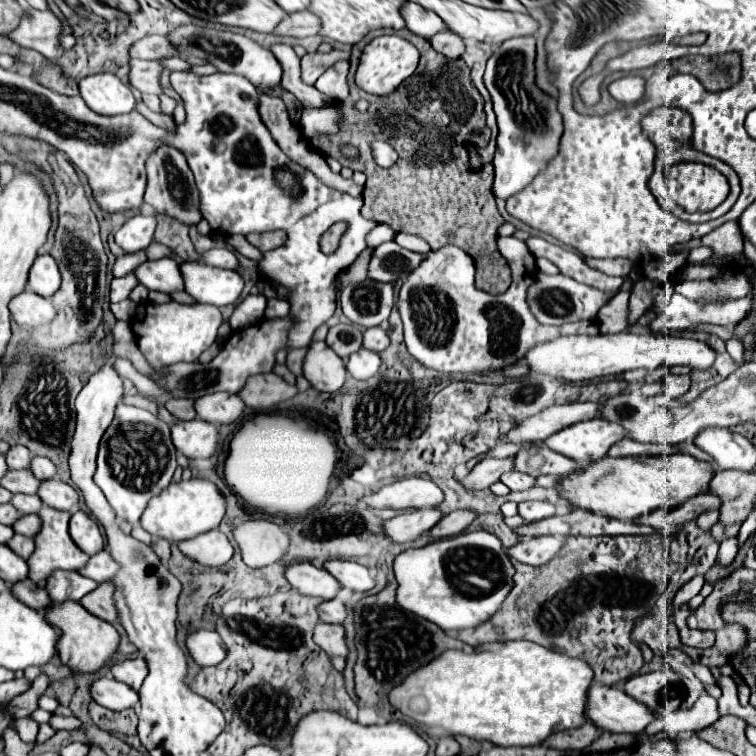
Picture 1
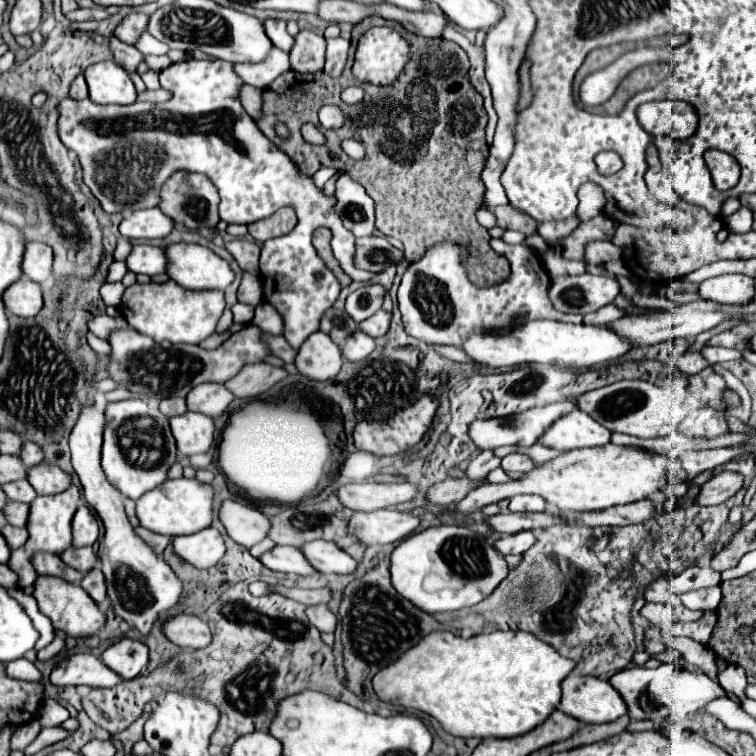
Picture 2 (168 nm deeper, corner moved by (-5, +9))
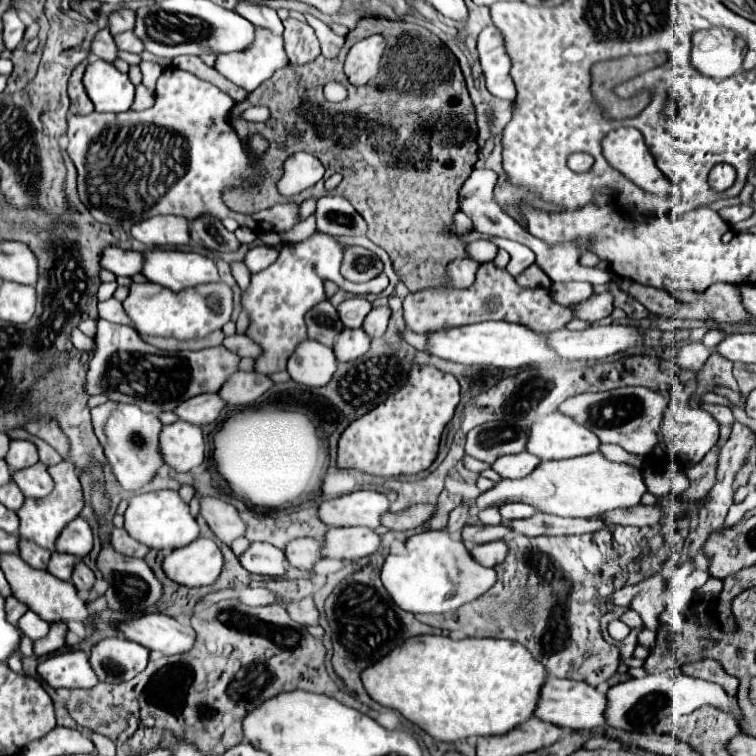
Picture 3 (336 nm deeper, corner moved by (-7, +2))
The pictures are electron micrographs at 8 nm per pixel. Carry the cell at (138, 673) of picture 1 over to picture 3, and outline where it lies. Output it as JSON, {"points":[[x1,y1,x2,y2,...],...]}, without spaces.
{"points":[[105,638,93,646,89,664,101,682,125,682,145,670,149,650,125,638]]}

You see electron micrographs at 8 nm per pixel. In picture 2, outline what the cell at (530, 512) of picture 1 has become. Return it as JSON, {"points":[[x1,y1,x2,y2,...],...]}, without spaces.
{"points":[[517,495,517,497,509,499,509,511,537,513,537,511,545,511,545,509,547,509,547,503,539,495]]}

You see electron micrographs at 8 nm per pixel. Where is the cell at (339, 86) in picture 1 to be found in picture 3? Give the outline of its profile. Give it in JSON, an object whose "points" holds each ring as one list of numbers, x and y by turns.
{"points":[[305,16,305,18,307,18,307,22,313,26,317,38,319,38,319,42,321,42,321,52,323,52,323,56,325,56,325,58,337,58,337,56,339,56,339,50,341,50,343,44,345,44,345,38,333,34,333,30,331,30,327,24,323,24,321,20,317,20,317,18,313,18,313,16]]}

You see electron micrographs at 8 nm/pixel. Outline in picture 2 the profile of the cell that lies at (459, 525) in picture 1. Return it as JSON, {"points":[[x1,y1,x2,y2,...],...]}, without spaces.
{"points":[[607,443,603,447,573,449,547,463,535,465,535,469,521,479,499,485,483,483,481,487,469,491,469,495,461,503,457,503,457,511,469,515,489,503,499,503,501,499,511,499,513,495,521,493,541,495,559,511,601,511,613,505,641,501,645,497,651,497,653,493,659,493,667,485,667,473,679,467,681,465,667,455,643,451,637,447,617,447,613,443]]}

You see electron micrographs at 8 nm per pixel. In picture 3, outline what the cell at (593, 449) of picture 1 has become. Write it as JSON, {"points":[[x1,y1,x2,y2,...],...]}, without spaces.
{"points":[[553,412,531,426,527,452,541,460,561,460,597,452,599,446,599,438,587,426,579,426,579,422,561,412]]}

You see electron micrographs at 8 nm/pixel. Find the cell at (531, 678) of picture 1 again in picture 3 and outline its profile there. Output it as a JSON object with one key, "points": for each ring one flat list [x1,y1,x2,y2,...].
{"points":[[415,636,409,638,407,642,403,642,401,646,397,646,391,654,387,654,385,658,381,658,379,662,375,662,373,666,369,666,363,674,363,686,367,690,367,694,381,706,387,708,395,708,397,712,401,712,407,720,415,722,417,726,421,726,427,734,431,734,435,740,441,742,457,742,457,740,467,740,473,736,503,736,507,732,511,732,515,726,519,726,521,722,527,722,529,718,535,716,535,706,539,700,539,690,543,688,543,682,547,682,549,674,547,668,541,662,535,662,535,658,529,654,529,650,525,646,521,646,515,640,503,640,503,638,465,638,465,640,453,640,449,636]]}

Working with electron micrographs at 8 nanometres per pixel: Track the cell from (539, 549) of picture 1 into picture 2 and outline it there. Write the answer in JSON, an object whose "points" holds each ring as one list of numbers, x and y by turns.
{"points":[[521,531,521,533,513,533,513,535,503,535,501,539,497,539,493,543,493,547,501,553,501,555,521,555,525,549,529,549,535,543,535,535,533,531]]}

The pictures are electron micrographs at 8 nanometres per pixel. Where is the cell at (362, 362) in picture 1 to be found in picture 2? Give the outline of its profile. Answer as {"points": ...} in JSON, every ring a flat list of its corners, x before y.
{"points":[[355,331,341,345,341,353,343,353,343,357,347,361,361,361,361,359,369,357,373,349,375,349,375,339,369,337,369,335,365,335,363,331]]}

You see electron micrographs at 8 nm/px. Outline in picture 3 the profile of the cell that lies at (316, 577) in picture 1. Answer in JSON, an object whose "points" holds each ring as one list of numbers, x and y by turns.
{"points":[[253,542,249,546,249,550,239,558,243,568,249,570,251,574,257,576,283,576,287,572,285,568,285,554,279,548,273,548,271,544,261,544,261,542]]}

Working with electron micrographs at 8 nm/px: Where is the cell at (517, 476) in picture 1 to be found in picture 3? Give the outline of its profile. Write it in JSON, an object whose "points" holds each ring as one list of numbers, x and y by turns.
{"points":[[523,452,523,454,513,454,513,456,501,456,501,458,497,458,497,460,493,462,491,468,493,468,501,478,523,478,523,476,531,474,531,472,537,468,539,462,541,462,541,460,535,458,533,454]]}

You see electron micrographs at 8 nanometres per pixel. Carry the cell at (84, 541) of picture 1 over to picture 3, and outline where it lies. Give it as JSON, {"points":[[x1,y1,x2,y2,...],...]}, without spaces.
{"points":[[77,516,61,532,61,536,57,540,57,552,67,552,67,554,75,554,75,556,83,558,91,552,91,548,93,548,91,526,81,516]]}

